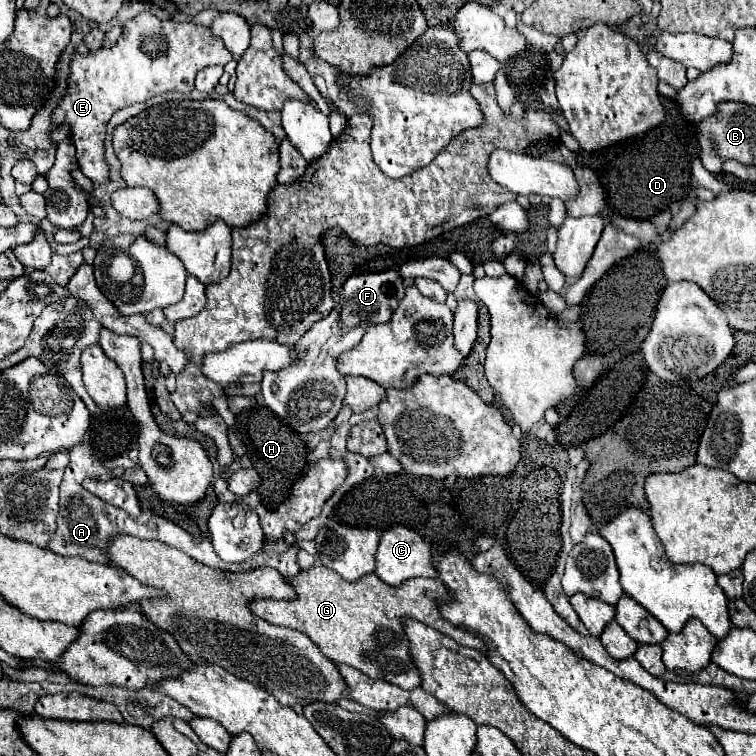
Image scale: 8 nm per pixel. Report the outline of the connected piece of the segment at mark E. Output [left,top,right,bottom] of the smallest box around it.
[50,12,232,184]

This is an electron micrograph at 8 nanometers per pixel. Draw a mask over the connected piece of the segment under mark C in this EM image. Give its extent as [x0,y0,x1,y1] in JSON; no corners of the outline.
[374,526,438,586]

